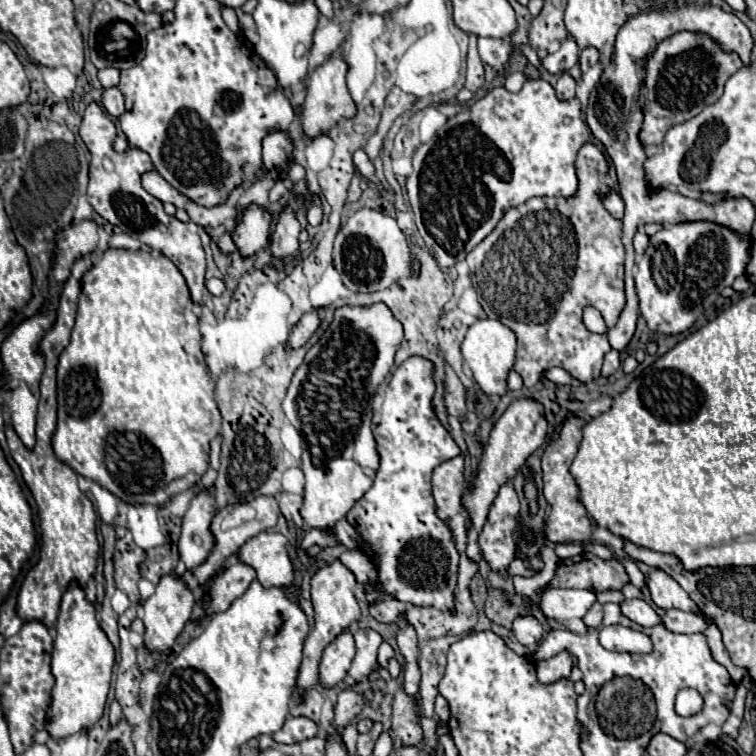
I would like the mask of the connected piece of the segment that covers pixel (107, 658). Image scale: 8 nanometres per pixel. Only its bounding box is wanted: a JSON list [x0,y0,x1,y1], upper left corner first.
[45,582,115,738]

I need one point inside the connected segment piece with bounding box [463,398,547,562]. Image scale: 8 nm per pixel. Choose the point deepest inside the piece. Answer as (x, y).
(522, 428)

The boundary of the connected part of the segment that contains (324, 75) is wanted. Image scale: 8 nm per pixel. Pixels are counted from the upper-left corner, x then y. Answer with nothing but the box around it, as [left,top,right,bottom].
[303,58,355,138]

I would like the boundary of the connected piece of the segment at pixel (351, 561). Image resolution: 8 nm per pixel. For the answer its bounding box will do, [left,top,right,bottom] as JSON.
[341,549,377,584]

